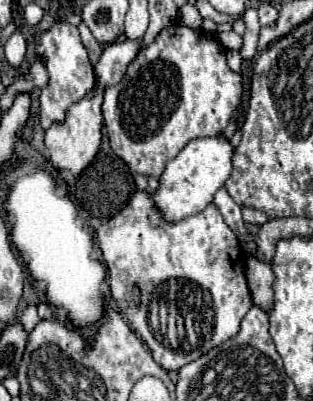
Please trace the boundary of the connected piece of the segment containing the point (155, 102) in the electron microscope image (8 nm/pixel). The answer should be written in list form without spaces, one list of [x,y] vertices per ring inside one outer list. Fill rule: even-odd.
[[[173,22],[165,26],[151,46],[141,50],[129,64],[127,74],[117,86],[105,90],[103,120],[107,124],[109,142],[113,152],[125,160],[131,172],[159,178],[165,164],[175,158],[187,142],[195,138],[213,138],[223,134],[231,120],[237,120],[243,98],[243,80],[239,72],[233,72],[227,64],[227,56],[221,44],[201,30],[193,30],[185,24]]]

